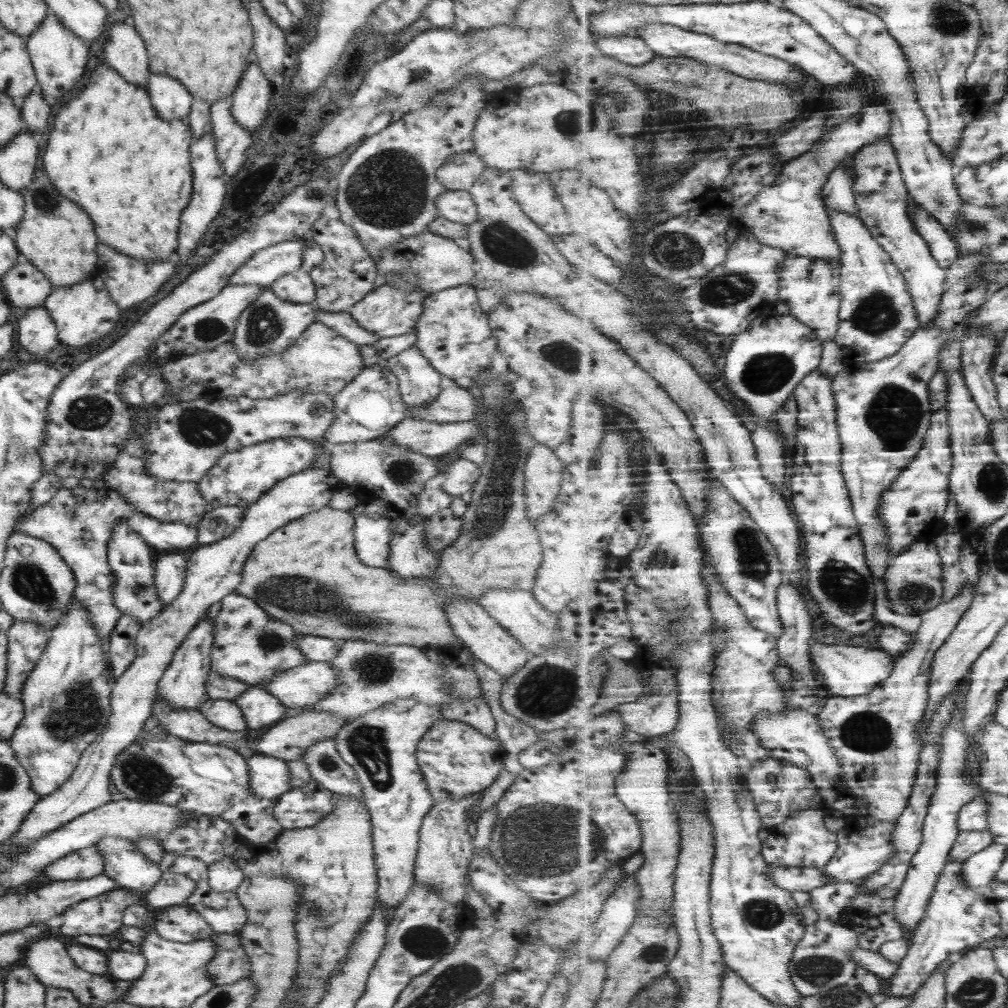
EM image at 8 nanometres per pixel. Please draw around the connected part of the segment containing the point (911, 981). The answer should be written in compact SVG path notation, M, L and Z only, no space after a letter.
M951 861L941 873L936 892L924 921L911 934L912 945L907 956L899 963L899 970L890 979L889 993L895 997L911 997L915 995L930 977L930 974L953 953L965 948L973 948L979 944L999 936L1001 917L998 911L1000 899L991 886L969 888L962 878L963 861Z

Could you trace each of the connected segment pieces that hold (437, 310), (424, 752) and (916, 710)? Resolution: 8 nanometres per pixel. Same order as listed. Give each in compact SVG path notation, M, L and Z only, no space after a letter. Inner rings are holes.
M469 284L449 286L427 295L421 303L421 315L414 324L414 346L440 376L454 383L478 381L490 368L491 355L496 347L496 338L489 328L487 314L481 312L476 294L479 288Z
M441 719L427 729L424 737L417 742L414 756L426 784L427 792L429 792L432 801L436 803L445 800L468 800L472 794L488 788L498 777L499 772L503 770L503 758L506 754L497 738L489 739L463 722Z
M965 585L952 601L942 602L921 615L921 624L916 630L916 644L895 662L892 675L883 681L880 686L873 689L869 694L854 697L826 698L825 708L821 712L820 722L825 737L829 739L835 757L845 771L845 794L851 794L854 798L854 806L862 816L871 820L898 820L908 808L914 790L918 771L920 770L920 755L924 746L921 740L921 720L927 712L929 700L929 683L932 677L932 664L935 653L952 636L952 632L961 622L963 615L971 606L976 595L976 589L971 585Z

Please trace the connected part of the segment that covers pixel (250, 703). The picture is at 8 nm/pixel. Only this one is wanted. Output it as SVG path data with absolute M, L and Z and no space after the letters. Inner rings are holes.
M247 687L247 690L234 698L235 706L243 714L246 729L257 730L275 725L283 717L285 708L272 694L259 687Z

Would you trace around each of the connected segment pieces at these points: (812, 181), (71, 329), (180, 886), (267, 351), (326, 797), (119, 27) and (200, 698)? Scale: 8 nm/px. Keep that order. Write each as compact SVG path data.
M875 95L872 104L866 105L852 120L840 124L832 134L824 136L824 141L816 148L786 163L776 181L757 195L755 201L745 206L740 228L751 233L751 237L759 243L783 249L793 257L811 257L814 260L821 258L841 265L843 252L825 208L823 188L836 166L849 161L860 148L877 139L890 140L890 126L890 110L881 95Z
M94 271L79 284L50 288L49 296L43 301L43 307L48 312L48 317L54 321L56 339L63 342L59 346L65 348L90 346L91 340L103 338L117 324L119 308L111 301L101 277Z
M161 871L157 884L143 896L143 904L153 911L169 906L186 905L195 883L185 876Z
M260 287L259 297L251 301L236 320L232 338L229 340L234 345L240 358L259 358L283 352L300 334L316 320L315 304L296 304L281 301L273 295L269 287Z
M309 780L309 784L276 797L273 816L283 829L311 827L334 809L333 797L315 780Z
M127 21L111 24L103 44L103 60L127 84L145 86L147 82L147 56L141 38Z
M202 618L185 635L183 642L173 653L173 658L163 671L159 682L157 682L156 698L168 702L173 709L192 709L197 711L199 705L208 699L204 689L204 682L207 680L210 670L210 650L213 642L212 620Z

